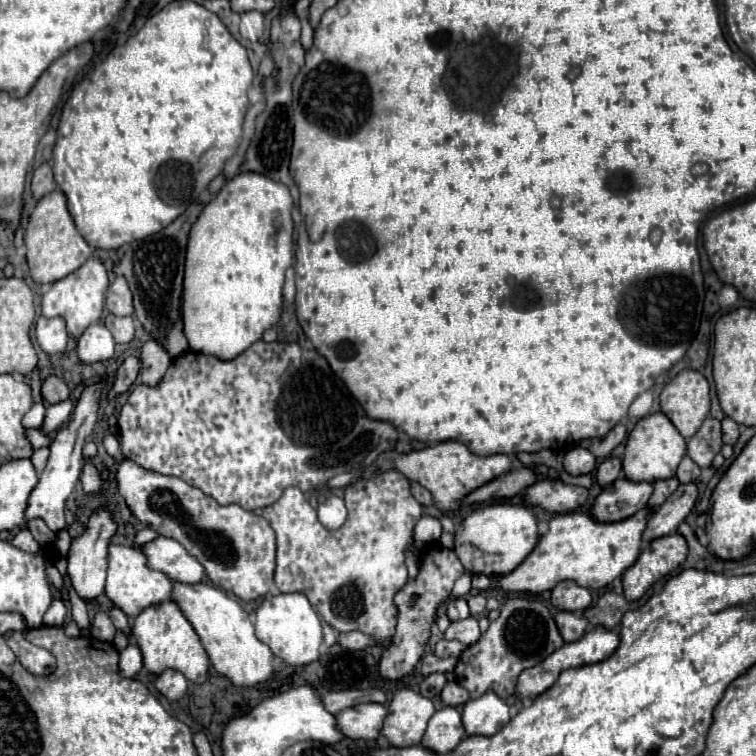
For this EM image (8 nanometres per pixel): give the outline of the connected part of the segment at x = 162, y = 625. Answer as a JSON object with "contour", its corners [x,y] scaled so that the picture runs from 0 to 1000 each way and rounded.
{"contour":[[[218,795],[210,800],[194,803],[176,827],[176,843],[189,864],[192,885],[202,893],[216,890],[218,885],[239,888],[250,901],[266,906],[274,901],[276,888],[276,869],[266,853],[263,840],[258,837],[255,827],[247,821],[247,816],[239,811],[237,800],[231,795]]]}

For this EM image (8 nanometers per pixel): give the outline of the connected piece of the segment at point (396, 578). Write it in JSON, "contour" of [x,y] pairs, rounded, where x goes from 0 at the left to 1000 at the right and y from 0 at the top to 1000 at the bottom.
{"contour":[[[522,620],[459,642],[456,668],[459,689],[443,702],[422,692],[417,673],[393,644],[348,673],[348,684],[366,705],[364,771],[372,784],[403,784],[422,816],[443,835],[480,835],[512,848],[522,840],[520,792],[541,766],[536,731],[560,673],[541,649],[541,634]]]}

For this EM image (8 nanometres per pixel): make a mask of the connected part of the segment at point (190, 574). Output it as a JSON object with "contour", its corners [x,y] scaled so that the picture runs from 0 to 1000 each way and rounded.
{"contour":[[[210,708],[184,724],[194,739],[194,750],[218,758],[237,771],[263,771],[271,763],[269,750],[231,713]]]}

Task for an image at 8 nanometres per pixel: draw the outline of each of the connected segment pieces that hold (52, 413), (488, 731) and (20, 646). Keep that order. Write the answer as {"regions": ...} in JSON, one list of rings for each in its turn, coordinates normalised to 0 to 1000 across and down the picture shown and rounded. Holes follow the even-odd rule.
{"regions":[[[[93,528],[77,534],[65,536],[54,567],[65,570],[65,573],[77,569],[81,562],[91,556],[97,541],[98,533]],[[65,565],[70,565],[70,567],[65,567]]],[[[652,914],[618,927],[612,935],[612,959],[618,972],[655,972],[673,951],[673,933]]],[[[12,835],[7,845],[9,845],[9,853],[17,858],[17,864],[22,866],[22,872],[28,874],[28,880],[38,890],[60,896],[73,888],[73,880],[75,880],[73,869],[62,858],[38,851],[33,845],[33,835]]]]}

